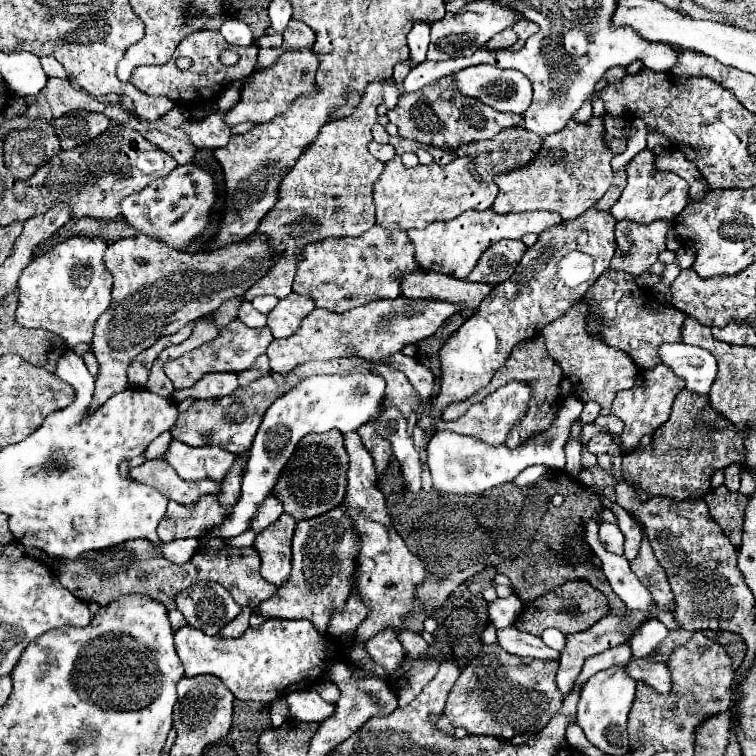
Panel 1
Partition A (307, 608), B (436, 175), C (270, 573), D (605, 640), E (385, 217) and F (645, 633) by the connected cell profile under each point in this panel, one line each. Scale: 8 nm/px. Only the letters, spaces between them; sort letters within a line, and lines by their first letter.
A
B E
C
D
F

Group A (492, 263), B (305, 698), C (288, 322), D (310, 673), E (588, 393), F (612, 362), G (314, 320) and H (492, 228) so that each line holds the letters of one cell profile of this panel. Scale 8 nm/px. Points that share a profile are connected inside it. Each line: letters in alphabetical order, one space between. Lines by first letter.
A
B
C
D
E F
G
H

